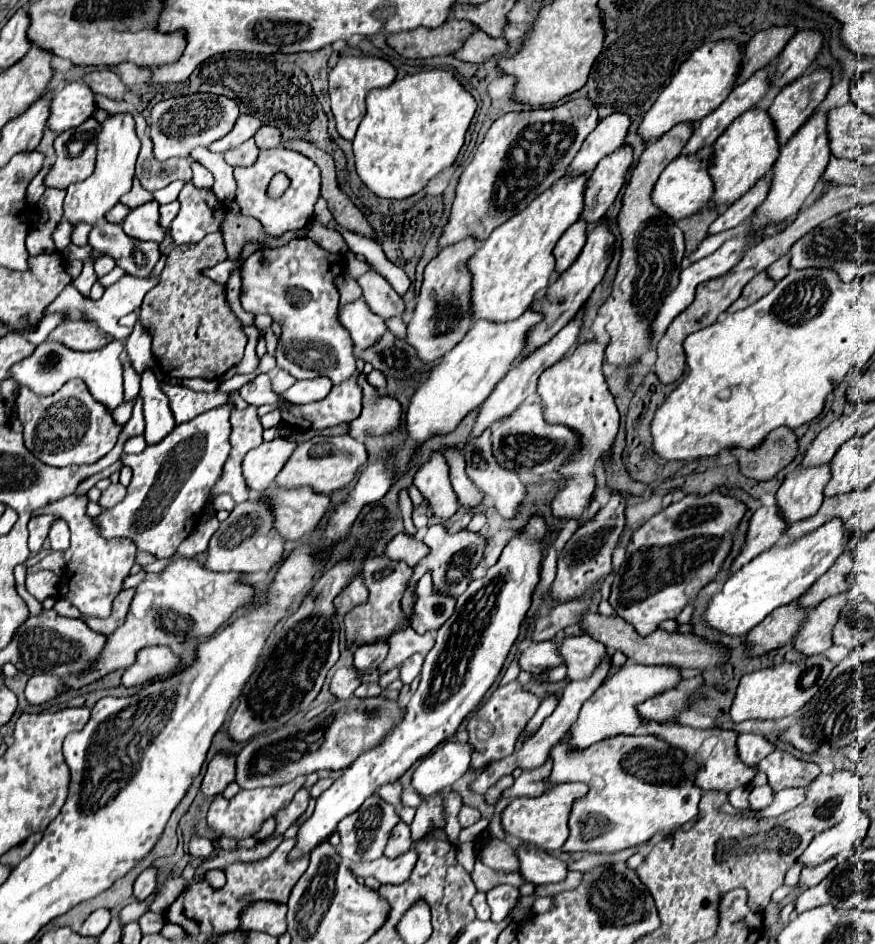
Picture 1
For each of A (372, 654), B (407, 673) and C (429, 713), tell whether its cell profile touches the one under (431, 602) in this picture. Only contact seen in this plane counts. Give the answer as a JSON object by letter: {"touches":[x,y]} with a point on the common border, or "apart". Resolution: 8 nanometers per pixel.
{"A":"apart","B":"apart","C":{"touches":[448,618]}}

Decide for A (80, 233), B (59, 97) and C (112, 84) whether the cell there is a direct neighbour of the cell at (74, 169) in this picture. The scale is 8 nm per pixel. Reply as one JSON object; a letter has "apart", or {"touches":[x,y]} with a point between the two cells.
{"A":"apart","B":{"touches":[74,126]},"C":"apart"}

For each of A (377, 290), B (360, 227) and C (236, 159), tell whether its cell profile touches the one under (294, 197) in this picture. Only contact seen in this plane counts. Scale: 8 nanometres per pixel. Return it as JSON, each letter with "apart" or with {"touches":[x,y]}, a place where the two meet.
{"A":"apart","B":{"touches":[310,160]},"C":{"touches":[250,164]}}

